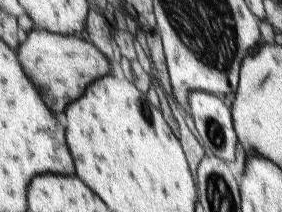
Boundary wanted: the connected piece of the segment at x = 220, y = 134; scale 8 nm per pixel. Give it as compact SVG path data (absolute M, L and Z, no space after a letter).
M192 91L189 107L205 154L234 162L238 139L227 101L212 93Z

